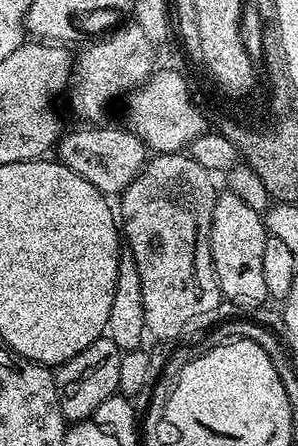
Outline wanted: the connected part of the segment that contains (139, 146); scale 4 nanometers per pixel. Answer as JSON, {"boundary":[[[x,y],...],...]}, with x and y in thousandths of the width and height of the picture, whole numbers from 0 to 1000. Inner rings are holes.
{"boundary":[[[295,278],[282,291],[242,291],[205,298],[195,321],[195,361],[235,386],[262,386],[275,404],[302,404],[356,439],[399,439],[463,395],[490,361],[483,318],[426,287],[399,280]],[[379,435],[379,437],[376,437]]]}

